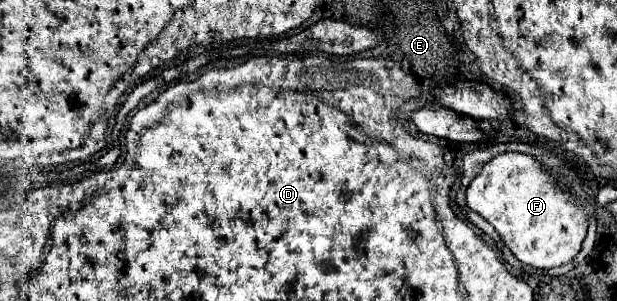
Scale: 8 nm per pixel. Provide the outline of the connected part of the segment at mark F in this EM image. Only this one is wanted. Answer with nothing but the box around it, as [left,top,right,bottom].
[465,153,587,269]

